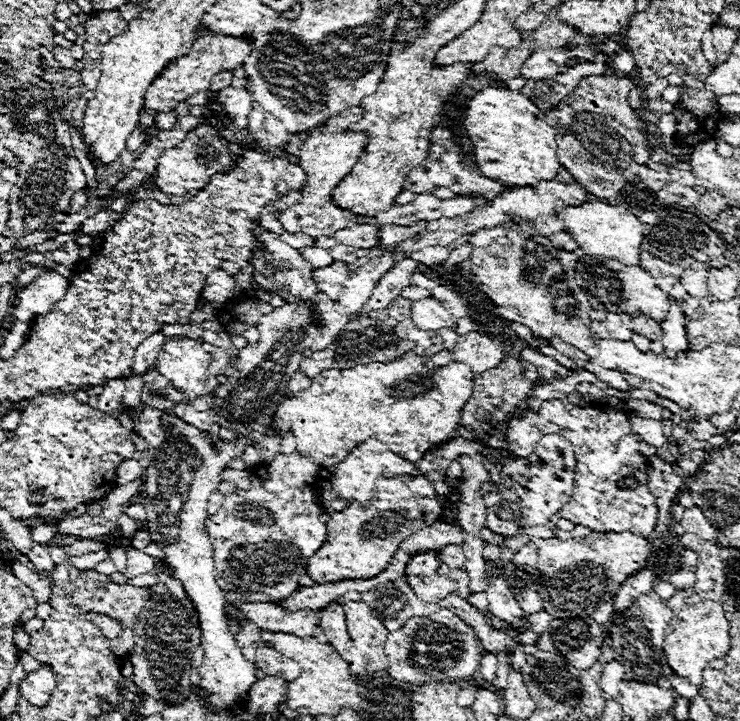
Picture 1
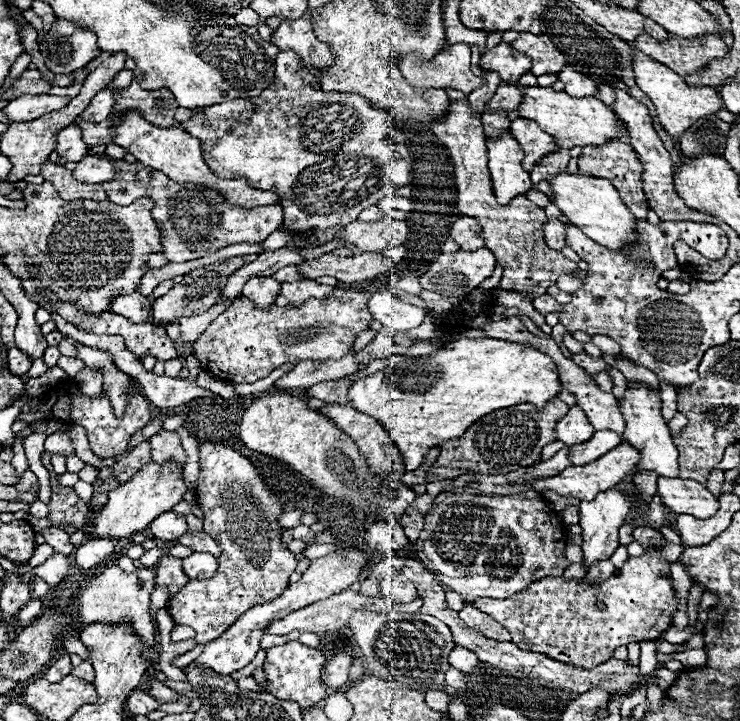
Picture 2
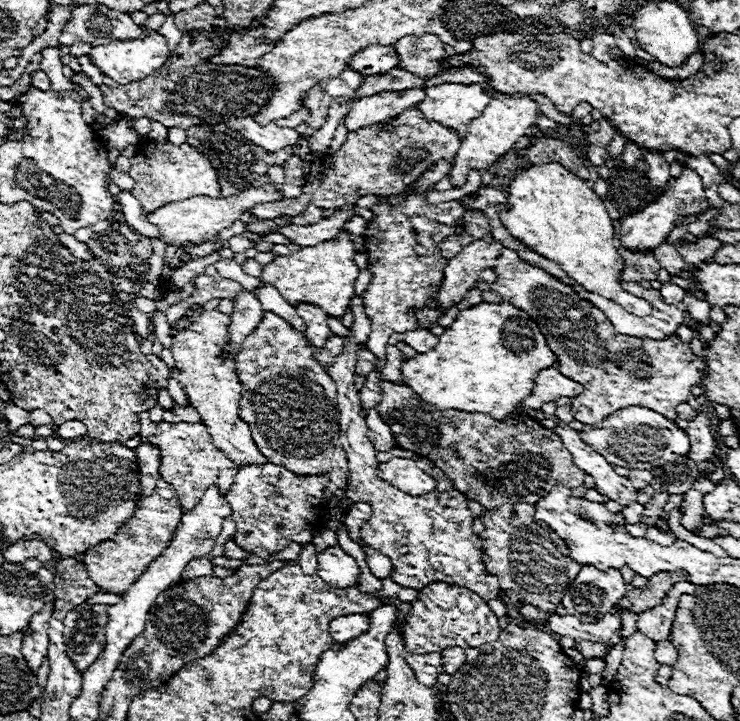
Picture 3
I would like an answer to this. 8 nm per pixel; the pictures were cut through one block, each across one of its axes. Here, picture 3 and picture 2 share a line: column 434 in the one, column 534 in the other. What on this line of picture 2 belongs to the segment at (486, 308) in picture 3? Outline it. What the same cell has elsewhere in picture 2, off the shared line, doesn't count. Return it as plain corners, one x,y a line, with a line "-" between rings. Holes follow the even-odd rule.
462,338
436,348
430,356
410,358
390,370
368,374
366,378
350,386
348,400
350,404
354,404
356,410
374,416
378,422
386,426
390,437
398,444
404,456
406,472
414,472
416,468
420,468
424,452
428,452
444,440
462,436
462,432
466,432
466,428
474,424
474,420
494,410
526,402
534,404
536,408
542,408
560,392
562,382
556,364
548,354
540,352
538,348
532,348
530,344
518,344
496,338

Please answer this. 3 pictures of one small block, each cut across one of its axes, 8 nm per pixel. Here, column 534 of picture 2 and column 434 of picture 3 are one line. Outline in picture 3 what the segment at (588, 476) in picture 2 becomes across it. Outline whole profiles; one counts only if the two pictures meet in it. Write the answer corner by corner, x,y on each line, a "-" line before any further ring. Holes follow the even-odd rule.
392,458
388,462
382,462
376,474
378,478
394,484
394,488
410,496
422,496
436,490
434,478
416,468
416,462
412,458

